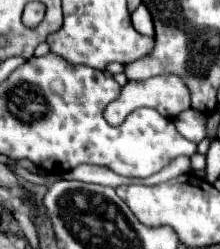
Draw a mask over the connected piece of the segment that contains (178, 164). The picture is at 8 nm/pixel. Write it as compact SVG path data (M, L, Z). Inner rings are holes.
M181 156L173 160L164 170L160 170L158 174L144 178L142 184L160 184L160 182L172 180L172 178L176 178L180 174L188 174L188 172L190 172L190 158Z

